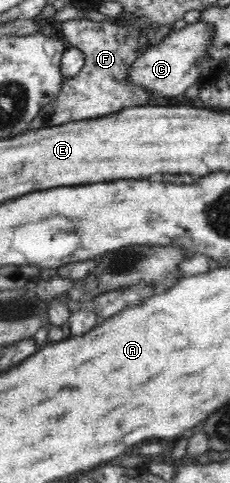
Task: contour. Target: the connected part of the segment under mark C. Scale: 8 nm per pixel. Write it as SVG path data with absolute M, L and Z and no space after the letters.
M203 21L188 24L180 30L173 29L158 44L150 46L134 60L127 71L127 79L136 87L151 91L154 96L178 97L184 94L188 87L197 83L201 72L199 63L203 62L207 56L212 36L213 29Z

